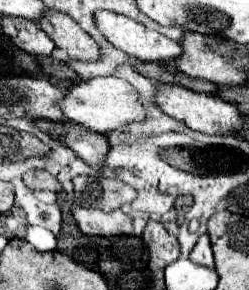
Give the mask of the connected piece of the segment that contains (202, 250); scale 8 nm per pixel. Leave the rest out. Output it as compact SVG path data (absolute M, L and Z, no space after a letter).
M203 233L199 237L199 241L195 243L193 251L189 253L189 259L195 261L195 263L201 263L205 267L213 267L213 251L211 251L211 241L209 241L207 233Z

